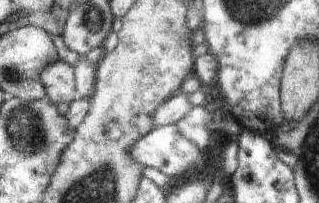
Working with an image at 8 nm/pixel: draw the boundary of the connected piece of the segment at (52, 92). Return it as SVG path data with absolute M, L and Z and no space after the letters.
M57 57L54 62L40 68L40 84L49 100L58 104L70 104L76 98L74 66Z

